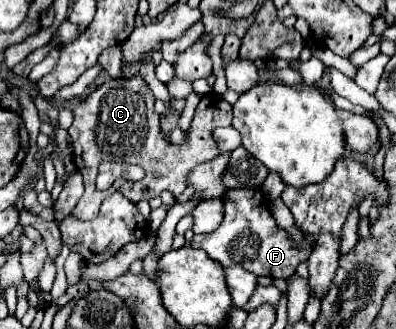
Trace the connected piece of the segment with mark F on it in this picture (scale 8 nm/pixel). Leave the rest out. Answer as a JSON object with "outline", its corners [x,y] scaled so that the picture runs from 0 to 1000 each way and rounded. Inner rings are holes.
{"outline":[[[583,574],[578,587],[563,593],[563,611],[568,611],[563,678],[553,684],[553,696],[543,696],[543,708],[492,714],[487,751],[513,757],[533,787],[553,793],[563,818],[573,805],[609,805],[614,818],[624,818],[649,842],[689,842],[689,848],[740,842],[750,805],[760,793],[775,793],[775,781],[785,775],[780,739],[790,733],[790,720],[775,714],[765,751],[750,757],[730,708],[694,678],[654,574]]]}

